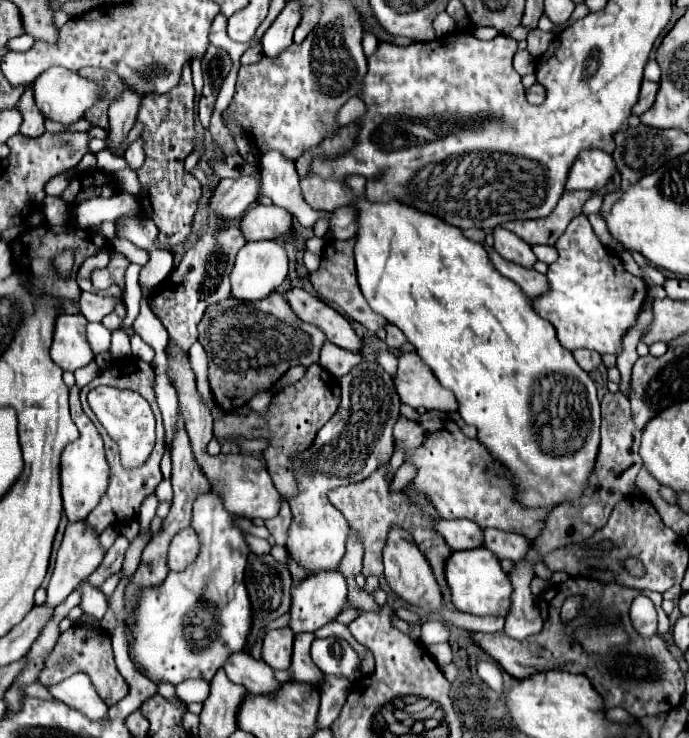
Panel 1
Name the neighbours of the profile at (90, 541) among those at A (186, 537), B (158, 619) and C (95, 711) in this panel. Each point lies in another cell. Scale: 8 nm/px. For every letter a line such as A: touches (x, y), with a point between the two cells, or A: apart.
A: apart
B: apart
C: apart

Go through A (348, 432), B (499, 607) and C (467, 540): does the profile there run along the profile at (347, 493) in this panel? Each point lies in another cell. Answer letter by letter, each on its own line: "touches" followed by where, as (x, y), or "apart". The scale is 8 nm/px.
A: touches (348, 484)
B: touches (443, 570)
C: touches (443, 539)

